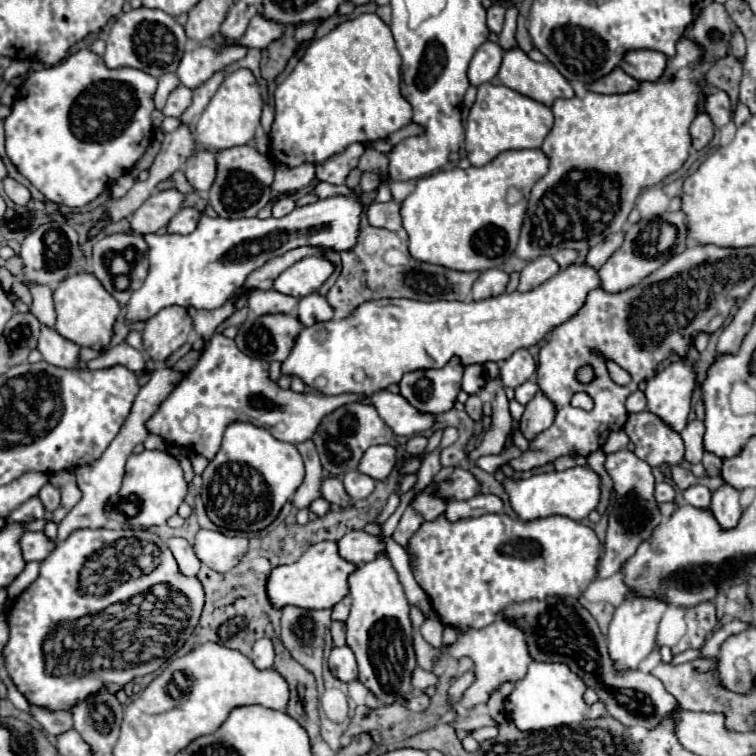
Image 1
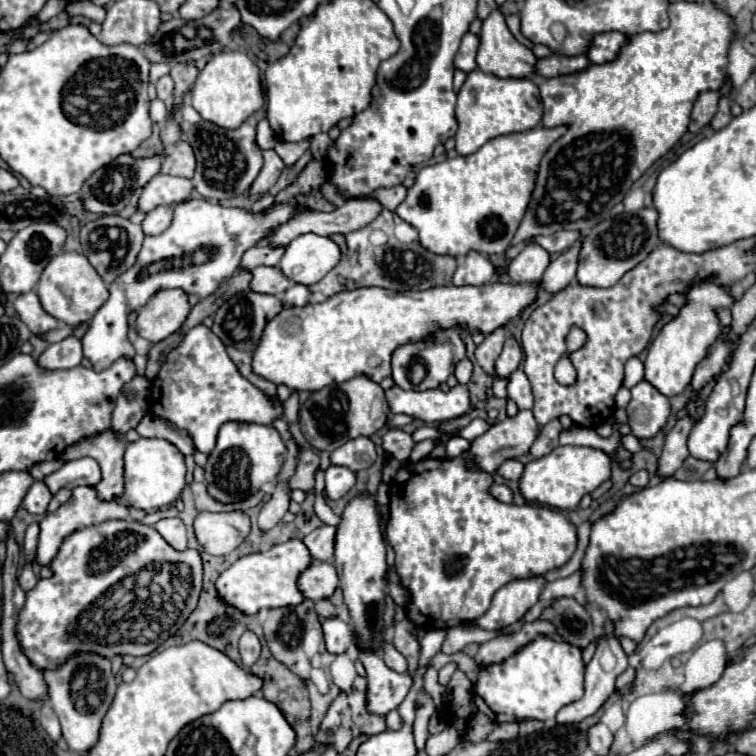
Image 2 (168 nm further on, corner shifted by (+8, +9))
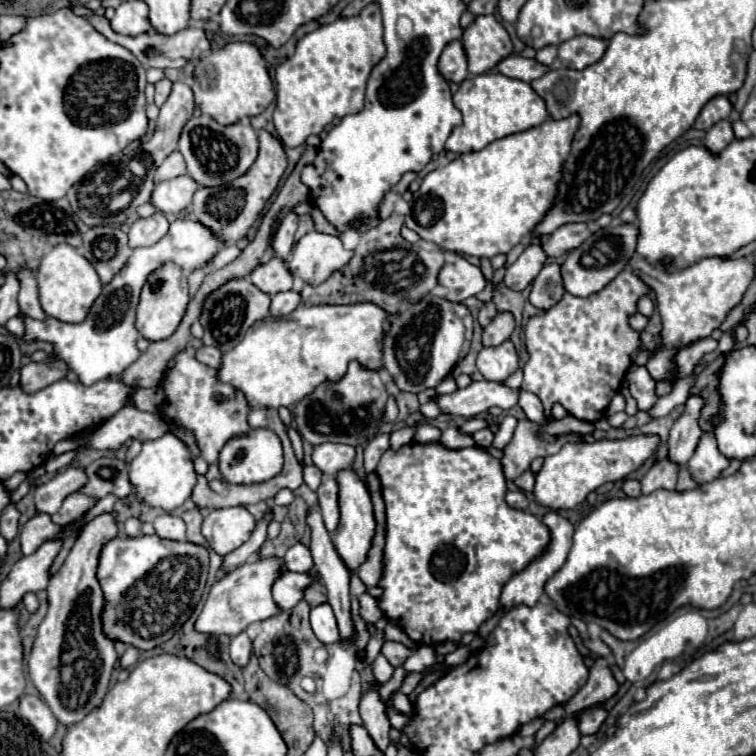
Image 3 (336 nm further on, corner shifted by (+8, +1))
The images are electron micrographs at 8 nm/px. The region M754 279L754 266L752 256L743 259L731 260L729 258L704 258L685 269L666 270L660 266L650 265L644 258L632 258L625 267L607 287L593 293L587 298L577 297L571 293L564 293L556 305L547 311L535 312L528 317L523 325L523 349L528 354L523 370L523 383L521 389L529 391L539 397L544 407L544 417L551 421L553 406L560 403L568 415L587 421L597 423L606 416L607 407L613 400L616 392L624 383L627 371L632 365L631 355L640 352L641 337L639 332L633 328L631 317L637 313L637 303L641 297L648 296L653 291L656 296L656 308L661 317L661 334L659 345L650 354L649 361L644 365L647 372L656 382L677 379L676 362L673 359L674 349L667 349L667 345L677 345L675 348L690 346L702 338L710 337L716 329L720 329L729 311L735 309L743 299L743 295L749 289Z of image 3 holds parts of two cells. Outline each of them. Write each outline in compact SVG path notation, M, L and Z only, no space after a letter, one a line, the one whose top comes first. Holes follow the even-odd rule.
M752 256L736 260L709 257L685 269L668 270L650 265L644 258L636 257L628 262L628 266L651 287L656 296L656 308L660 313L662 329L659 345L651 352L649 361L644 365L656 382L677 379L674 349L671 353L667 345L677 345L675 348L686 347L702 338L710 337L713 331L720 329L729 311L741 303L754 279Z
M625 267L607 287L587 298L564 293L547 311L535 312L523 325L523 349L528 354L521 389L539 397L544 417L551 421L553 406L560 403L568 415L597 423L606 416L607 407L624 383L632 365L631 355L640 352L641 337L633 328L631 317L637 303L648 296L651 287L631 267Z

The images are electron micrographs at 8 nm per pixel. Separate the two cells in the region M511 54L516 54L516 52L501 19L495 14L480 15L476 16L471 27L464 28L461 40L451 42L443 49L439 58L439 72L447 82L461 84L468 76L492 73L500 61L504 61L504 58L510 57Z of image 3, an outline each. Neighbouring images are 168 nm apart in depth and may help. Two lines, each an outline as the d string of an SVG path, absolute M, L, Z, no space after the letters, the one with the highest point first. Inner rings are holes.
M495 14L476 16L473 25L464 28L460 41L463 43L464 53L467 54L470 76L492 73L500 61L504 61L504 58L510 57L511 54L516 54L509 33L503 27L501 19Z
M453 41L443 49L438 66L439 72L447 82L461 84L470 76L467 54L464 53L462 41Z

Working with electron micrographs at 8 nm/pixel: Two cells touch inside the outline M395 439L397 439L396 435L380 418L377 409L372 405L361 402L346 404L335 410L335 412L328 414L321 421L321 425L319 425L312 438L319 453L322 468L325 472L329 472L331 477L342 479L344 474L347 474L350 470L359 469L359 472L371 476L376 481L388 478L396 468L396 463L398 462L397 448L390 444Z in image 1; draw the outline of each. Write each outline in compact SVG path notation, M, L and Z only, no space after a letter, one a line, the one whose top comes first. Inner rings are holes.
M361 402L346 404L328 414L321 421L318 430L312 438L320 456L322 468L329 472L331 477L342 479L350 470L358 469L359 461L369 447L390 444L397 439L391 428L383 422L372 405Z
M391 444L371 446L359 461L359 472L376 481L388 478L398 462L397 448Z

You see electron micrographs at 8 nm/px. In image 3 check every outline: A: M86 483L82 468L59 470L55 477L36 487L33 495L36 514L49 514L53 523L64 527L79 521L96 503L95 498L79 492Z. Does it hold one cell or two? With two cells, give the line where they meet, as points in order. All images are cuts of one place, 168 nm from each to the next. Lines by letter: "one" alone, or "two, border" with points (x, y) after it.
A: two, border (78, 492), (75, 491), (68, 495), (58, 509), (50, 515)

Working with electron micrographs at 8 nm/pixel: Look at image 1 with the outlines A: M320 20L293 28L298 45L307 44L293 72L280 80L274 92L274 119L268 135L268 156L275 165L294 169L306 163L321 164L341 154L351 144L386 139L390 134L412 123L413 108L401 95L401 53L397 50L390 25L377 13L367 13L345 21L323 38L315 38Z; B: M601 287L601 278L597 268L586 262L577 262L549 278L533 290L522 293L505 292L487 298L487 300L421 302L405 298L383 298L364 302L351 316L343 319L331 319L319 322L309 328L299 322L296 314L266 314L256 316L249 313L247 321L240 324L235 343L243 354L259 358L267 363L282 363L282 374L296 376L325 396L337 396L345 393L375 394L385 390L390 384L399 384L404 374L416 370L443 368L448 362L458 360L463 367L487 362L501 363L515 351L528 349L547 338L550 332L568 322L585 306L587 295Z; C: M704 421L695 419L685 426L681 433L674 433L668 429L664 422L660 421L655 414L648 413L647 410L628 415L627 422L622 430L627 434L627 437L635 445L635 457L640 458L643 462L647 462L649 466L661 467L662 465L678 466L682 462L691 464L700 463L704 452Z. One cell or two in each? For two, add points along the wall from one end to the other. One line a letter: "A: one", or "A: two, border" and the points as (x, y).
A: one
B: two, border (303, 326), (294, 340), (292, 349), (282, 363)
C: two, border (680, 433), (684, 448), (684, 458), (686, 460)

